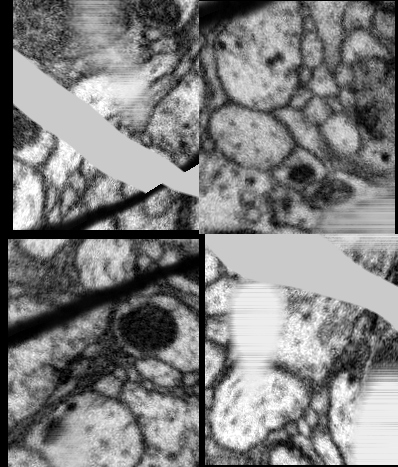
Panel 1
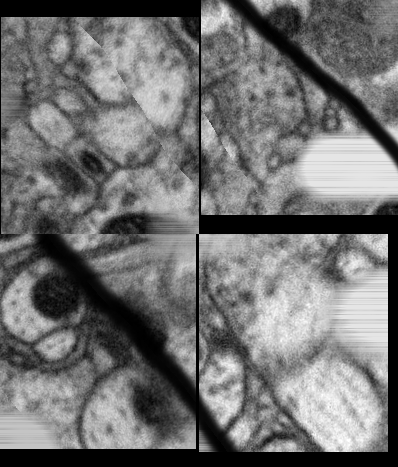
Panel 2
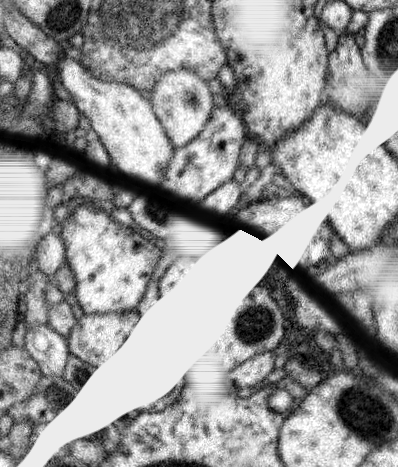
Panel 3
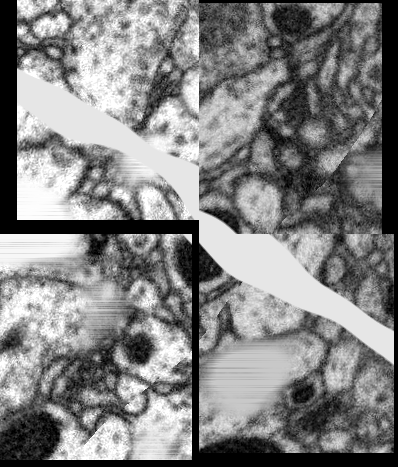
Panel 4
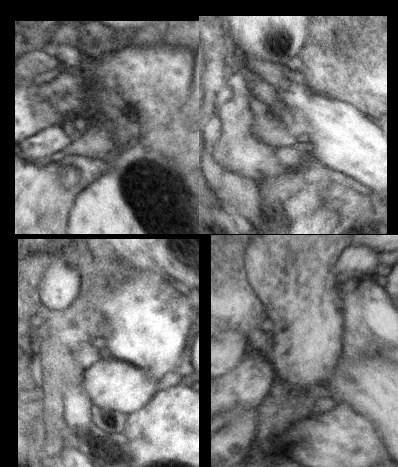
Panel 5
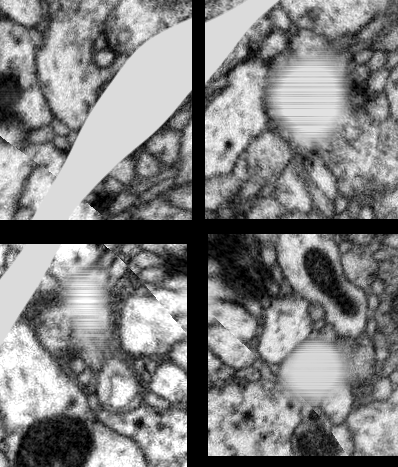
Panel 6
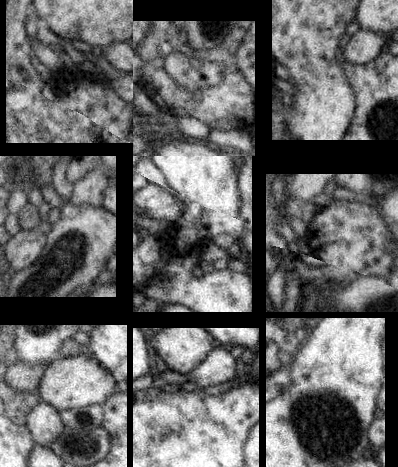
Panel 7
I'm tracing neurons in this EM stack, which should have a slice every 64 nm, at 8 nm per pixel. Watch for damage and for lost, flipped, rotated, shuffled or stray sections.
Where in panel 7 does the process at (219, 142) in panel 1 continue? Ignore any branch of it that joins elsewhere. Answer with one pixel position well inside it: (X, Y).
(73, 382)

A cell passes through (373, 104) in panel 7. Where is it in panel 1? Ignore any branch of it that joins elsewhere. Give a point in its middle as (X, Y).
(217, 331)

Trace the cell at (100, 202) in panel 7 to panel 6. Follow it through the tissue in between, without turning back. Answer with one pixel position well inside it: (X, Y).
(291, 194)

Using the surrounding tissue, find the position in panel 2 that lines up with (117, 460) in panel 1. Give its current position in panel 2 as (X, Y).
(98, 444)

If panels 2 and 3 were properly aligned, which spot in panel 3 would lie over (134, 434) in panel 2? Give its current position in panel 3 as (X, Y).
(342, 441)

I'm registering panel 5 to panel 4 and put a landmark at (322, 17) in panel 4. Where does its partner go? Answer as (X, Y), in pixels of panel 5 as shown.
(250, 33)

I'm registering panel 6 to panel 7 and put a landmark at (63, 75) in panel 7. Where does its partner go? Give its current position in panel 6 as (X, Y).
(365, 76)

